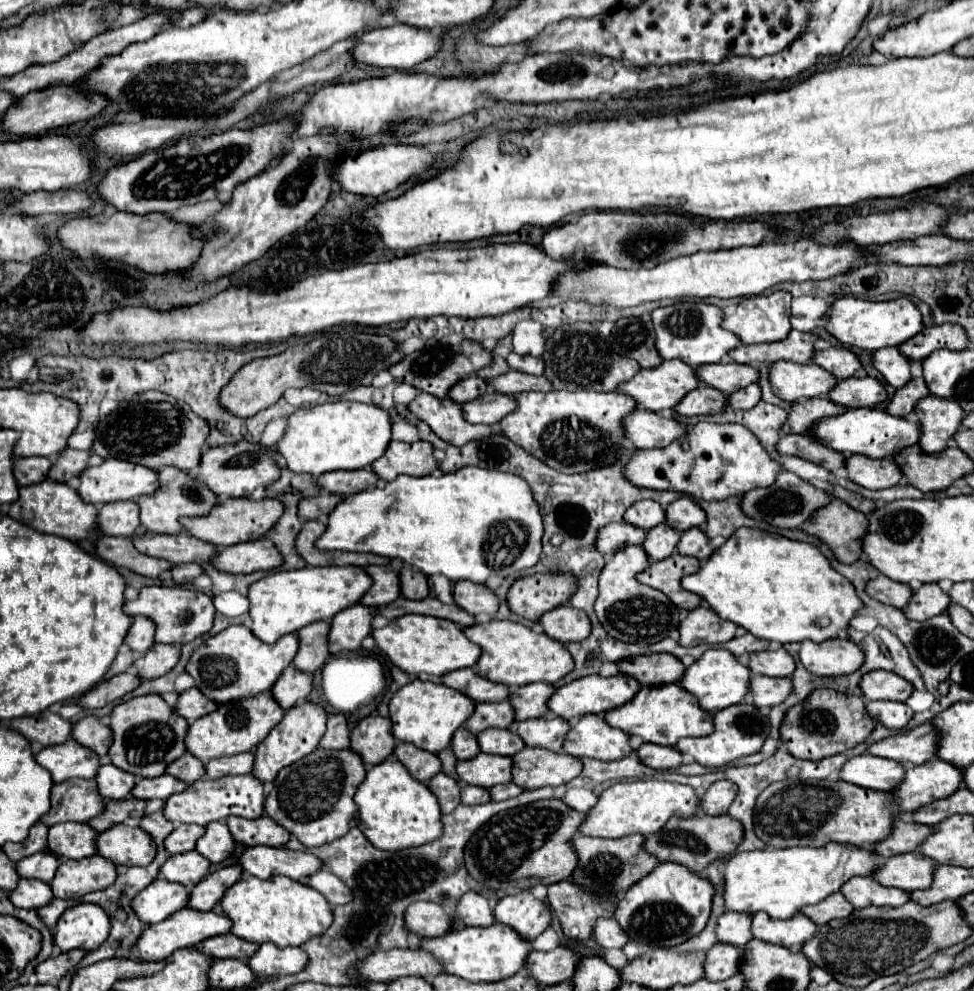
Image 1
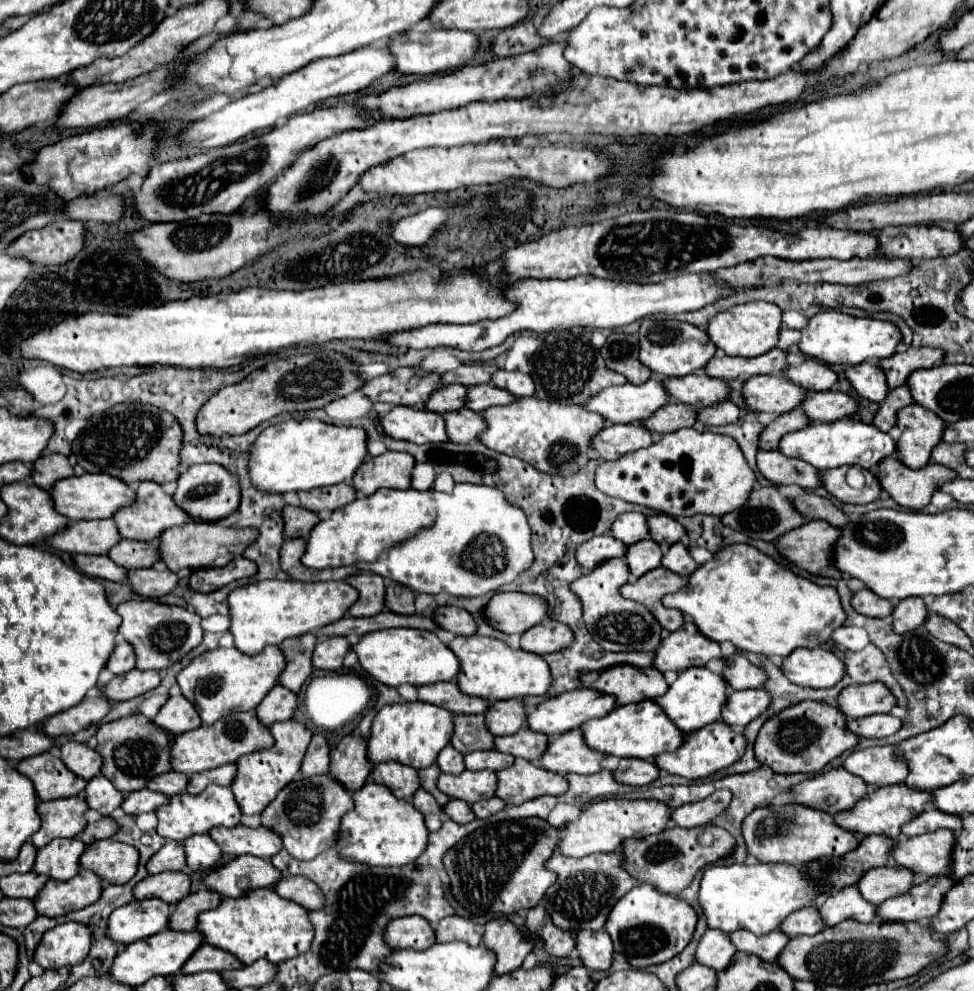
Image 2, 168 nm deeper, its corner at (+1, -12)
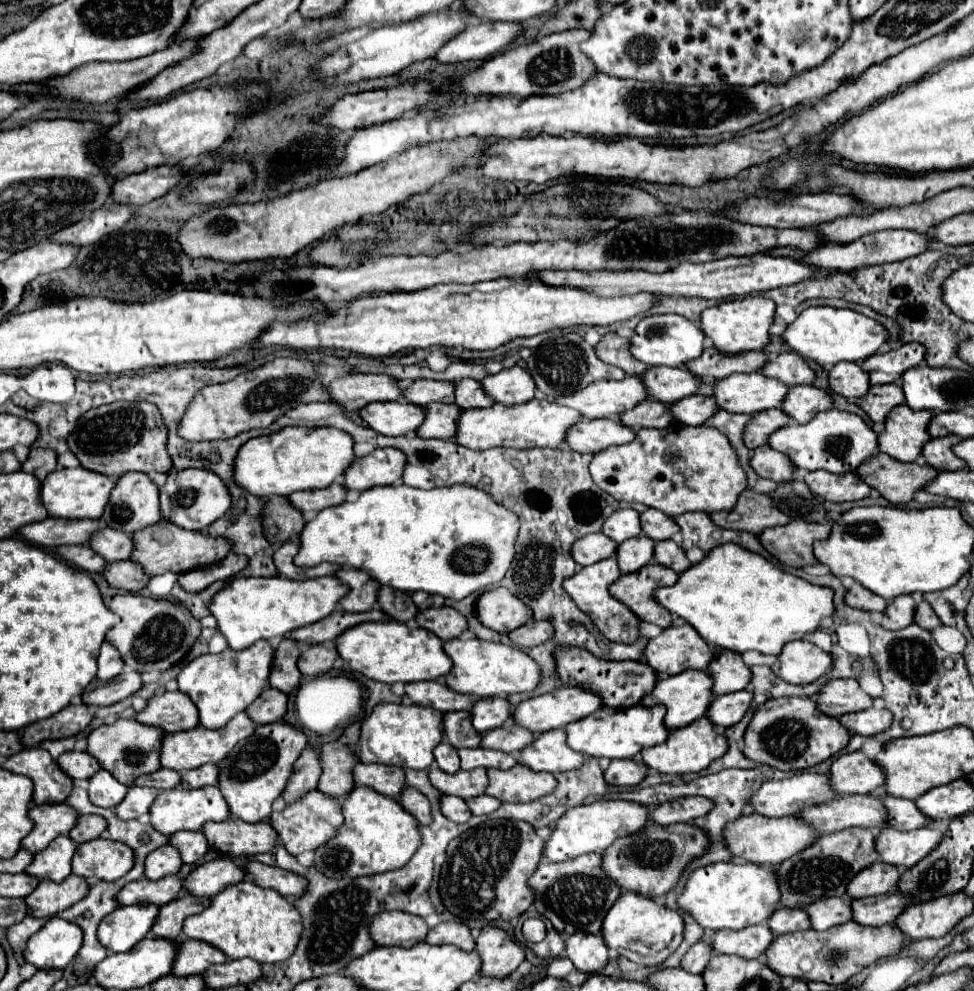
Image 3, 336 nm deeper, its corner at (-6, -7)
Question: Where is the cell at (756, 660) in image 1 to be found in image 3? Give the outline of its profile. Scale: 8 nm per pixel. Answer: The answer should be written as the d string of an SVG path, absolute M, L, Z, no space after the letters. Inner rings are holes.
M714 649L714 657L708 665L708 675L712 677L712 693L726 695L732 691L742 691L748 687L748 667L738 653L728 653L726 649Z

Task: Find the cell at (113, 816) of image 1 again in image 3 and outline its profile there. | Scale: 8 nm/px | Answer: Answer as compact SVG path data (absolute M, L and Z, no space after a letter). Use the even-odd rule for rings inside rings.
M82 815L78 817L76 825L70 831L70 839L74 843L84 843L100 837L100 833L106 829L106 821L100 815Z

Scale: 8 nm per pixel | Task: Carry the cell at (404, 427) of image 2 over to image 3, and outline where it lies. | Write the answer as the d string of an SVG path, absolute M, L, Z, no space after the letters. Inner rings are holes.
M374 401L360 409L358 415L382 435L408 435L424 421L424 409L406 401Z

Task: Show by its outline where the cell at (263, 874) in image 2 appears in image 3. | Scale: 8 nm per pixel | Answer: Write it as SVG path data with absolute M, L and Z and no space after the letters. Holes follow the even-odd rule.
M214 859L198 865L184 881L184 887L194 897L212 899L222 889L244 879L244 871L230 859Z

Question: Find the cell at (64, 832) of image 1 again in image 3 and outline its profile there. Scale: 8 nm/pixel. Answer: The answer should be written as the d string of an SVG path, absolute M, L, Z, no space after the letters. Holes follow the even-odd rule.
M68 835L56 837L44 851L34 855L34 861L24 869L24 873L38 877L38 879L52 879L54 883L64 881L70 873L70 861L74 857L76 845Z

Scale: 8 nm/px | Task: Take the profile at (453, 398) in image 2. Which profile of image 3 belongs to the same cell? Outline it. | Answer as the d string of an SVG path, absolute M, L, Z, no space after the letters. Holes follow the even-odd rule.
M418 379L418 381L414 381L414 383L410 383L408 387L402 389L402 397L408 403L420 405L420 407L424 407L424 405L428 405L432 401L438 401L438 403L454 403L452 385L454 383L448 383L448 381Z

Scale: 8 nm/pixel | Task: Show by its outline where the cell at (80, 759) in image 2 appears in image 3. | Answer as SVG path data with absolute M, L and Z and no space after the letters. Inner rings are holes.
M68 751L64 755L58 757L56 761L60 765L60 769L70 777L70 779L90 779L98 769L98 761L94 757L90 757L86 751L78 753L78 751Z

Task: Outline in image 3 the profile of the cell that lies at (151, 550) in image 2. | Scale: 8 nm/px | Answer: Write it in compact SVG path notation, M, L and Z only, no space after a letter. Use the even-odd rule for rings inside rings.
M108 527L92 533L88 545L92 551L96 551L108 563L128 559L132 553L132 539L128 535L124 535L122 531L108 529Z

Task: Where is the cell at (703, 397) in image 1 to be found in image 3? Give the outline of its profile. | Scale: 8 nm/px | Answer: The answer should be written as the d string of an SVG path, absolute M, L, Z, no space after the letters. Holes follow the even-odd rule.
M646 399L646 401L640 401L634 409L620 413L620 423L628 425L630 429L636 429L636 427L664 429L672 425L672 415L668 413L668 405Z

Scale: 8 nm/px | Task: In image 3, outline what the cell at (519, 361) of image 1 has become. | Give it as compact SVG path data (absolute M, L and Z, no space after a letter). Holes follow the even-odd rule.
M510 367L510 369L502 369L496 375L484 377L482 389L496 403L512 407L530 401L534 397L536 385L522 367Z

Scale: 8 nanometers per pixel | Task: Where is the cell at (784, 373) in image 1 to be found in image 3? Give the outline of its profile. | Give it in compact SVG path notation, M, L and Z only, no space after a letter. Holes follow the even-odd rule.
M754 371L754 373L736 373L716 381L714 399L718 409L754 415L764 409L780 407L782 399L786 397L786 391L788 385L770 381L760 371Z

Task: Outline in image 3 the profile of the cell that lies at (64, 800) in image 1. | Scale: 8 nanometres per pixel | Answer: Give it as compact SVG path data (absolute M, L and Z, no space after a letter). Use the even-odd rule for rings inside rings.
M48 803L48 805L32 805L28 817L34 821L32 831L24 837L22 849L32 855L46 849L52 839L58 835L70 833L72 825L76 825L76 811L64 803Z

